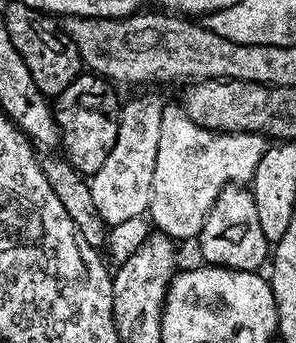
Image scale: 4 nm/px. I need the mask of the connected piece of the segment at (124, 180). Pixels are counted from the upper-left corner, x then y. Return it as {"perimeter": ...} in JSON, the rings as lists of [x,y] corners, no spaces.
{"perimeter":[[[136,97],[119,106],[118,139],[106,155],[106,163],[91,174],[92,198],[105,226],[126,223],[126,219],[144,217],[150,203],[154,163],[158,159],[158,139],[162,135],[164,105],[156,97]]]}

